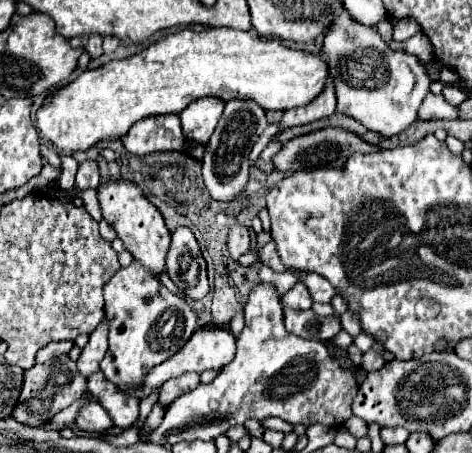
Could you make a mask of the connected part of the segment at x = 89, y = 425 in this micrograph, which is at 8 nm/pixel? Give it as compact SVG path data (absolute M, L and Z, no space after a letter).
M89 400L89 404L81 406L81 412L77 414L75 426L83 432L99 432L99 430L105 430L105 428L113 426L113 422L111 422L109 414L101 408L99 402Z

